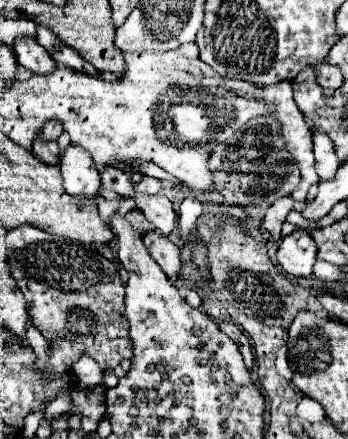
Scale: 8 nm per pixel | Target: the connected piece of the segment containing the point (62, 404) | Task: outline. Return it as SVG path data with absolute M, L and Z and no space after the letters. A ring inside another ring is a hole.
M63 396L63 398L57 398L57 400L49 402L47 408L45 408L45 418L53 418L55 414L61 414L61 412L69 410L69 400L71 400L69 396Z

